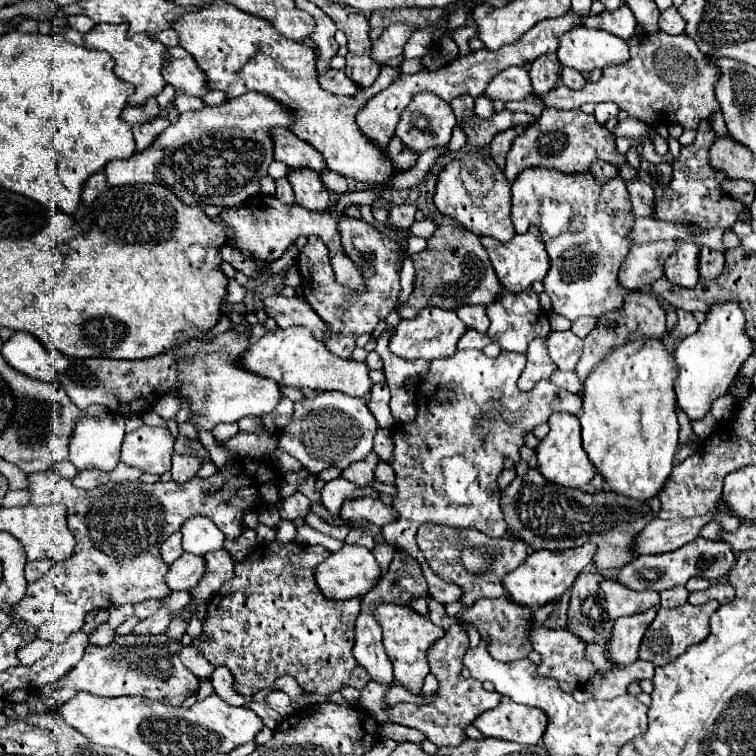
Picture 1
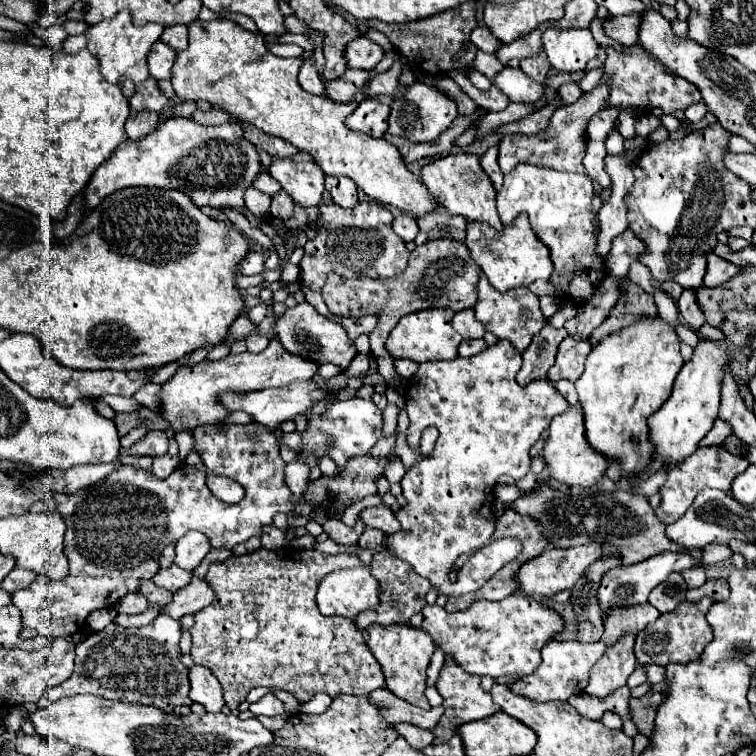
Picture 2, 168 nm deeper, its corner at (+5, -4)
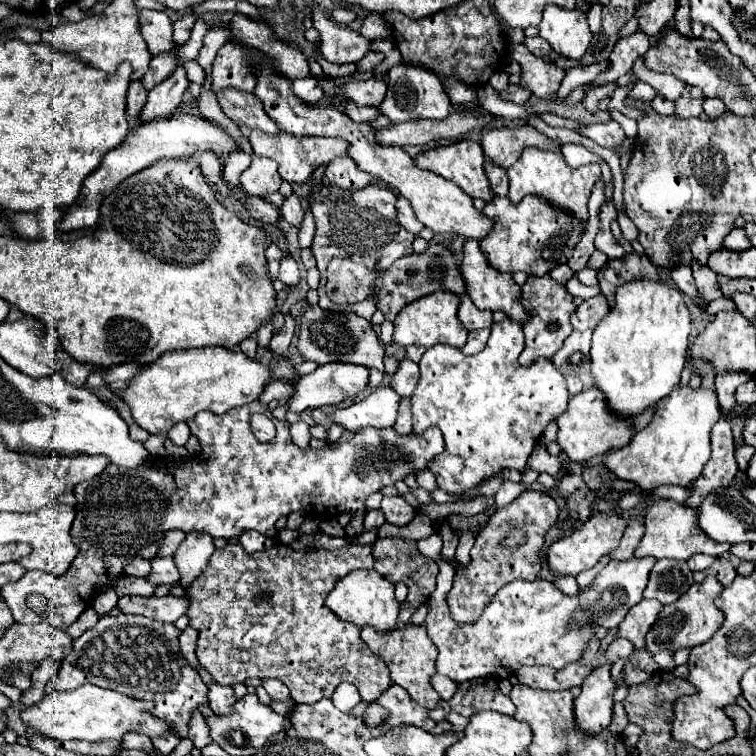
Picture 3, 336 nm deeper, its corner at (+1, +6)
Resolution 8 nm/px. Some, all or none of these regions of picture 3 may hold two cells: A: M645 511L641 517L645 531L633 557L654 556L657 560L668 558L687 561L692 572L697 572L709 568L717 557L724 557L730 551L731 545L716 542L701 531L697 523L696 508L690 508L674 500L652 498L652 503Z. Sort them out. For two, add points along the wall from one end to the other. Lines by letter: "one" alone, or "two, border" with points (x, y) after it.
A: two, border (716, 557), (698, 552), (687, 561)

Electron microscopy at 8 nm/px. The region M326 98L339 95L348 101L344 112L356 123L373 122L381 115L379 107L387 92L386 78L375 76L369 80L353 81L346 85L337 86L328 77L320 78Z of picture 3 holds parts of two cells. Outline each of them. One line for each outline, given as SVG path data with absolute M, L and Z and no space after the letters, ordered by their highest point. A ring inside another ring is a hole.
M375 76L369 80L353 81L342 86L333 84L328 77L321 77L320 85L328 99L339 95L356 102L359 106L373 107L380 107L388 88L386 78L381 76Z
M347 101L344 112L356 123L373 122L381 115L379 107L359 106L354 101Z

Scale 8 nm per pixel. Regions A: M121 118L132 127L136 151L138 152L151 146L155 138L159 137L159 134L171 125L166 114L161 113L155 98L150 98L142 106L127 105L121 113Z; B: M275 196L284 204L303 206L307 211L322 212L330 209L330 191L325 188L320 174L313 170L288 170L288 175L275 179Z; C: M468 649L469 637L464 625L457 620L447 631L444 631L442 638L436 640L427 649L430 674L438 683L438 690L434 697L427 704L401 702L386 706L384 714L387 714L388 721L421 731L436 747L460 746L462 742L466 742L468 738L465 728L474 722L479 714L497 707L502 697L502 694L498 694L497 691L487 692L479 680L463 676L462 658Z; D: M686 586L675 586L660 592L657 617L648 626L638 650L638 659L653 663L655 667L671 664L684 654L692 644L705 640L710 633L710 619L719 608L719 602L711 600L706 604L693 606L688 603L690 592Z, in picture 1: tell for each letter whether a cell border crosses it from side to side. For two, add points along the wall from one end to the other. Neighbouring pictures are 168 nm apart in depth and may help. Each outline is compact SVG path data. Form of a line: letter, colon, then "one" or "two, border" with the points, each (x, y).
A: two, border (161, 113), (149, 121), (132, 127)
B: two, border (288, 175), (288, 182), (292, 186), (293, 197), (296, 202)
C: one
D: two, border (687, 603), (675, 607), (659, 606)

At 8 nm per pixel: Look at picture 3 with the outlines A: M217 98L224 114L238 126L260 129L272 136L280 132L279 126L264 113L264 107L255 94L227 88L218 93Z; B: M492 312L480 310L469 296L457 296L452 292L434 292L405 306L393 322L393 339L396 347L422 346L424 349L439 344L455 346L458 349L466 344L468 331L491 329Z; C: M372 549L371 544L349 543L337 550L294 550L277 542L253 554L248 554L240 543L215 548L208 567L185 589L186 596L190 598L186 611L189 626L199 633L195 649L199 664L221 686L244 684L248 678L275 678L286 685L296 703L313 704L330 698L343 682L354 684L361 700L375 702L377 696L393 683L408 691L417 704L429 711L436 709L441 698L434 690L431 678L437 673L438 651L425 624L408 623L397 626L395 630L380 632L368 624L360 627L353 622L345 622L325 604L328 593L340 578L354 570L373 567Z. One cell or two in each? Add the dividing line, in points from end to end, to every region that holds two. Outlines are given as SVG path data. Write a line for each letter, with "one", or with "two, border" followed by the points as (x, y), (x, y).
A: one
B: two, border (461, 296), (456, 315), (459, 321), (469, 330)
C: two, border (361, 627), (359, 631), (360, 638), (383, 660), (392, 682)

